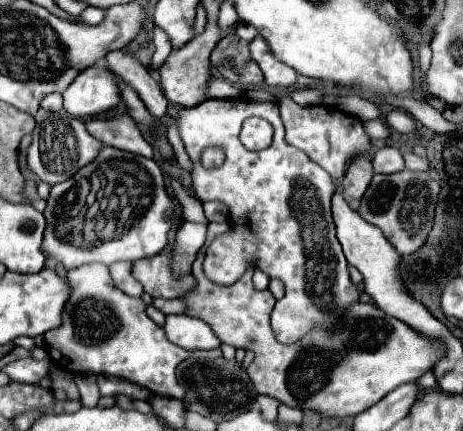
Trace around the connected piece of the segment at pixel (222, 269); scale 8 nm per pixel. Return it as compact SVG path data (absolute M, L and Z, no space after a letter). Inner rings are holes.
M207 99L207 101L203 101L203 103L197 105L197 107L183 109L183 111L181 111L179 133L181 133L181 139L183 139L183 143L185 143L185 149L187 149L189 157L191 157L191 161L193 161L193 173L191 173L191 175L193 175L193 185L195 185L195 193L197 193L199 201L221 201L221 203L225 203L225 205L229 207L231 231L229 231L227 235L217 237L217 239L209 245L207 255L205 255L205 273L207 273L207 277L213 279L215 283L231 285L231 283L235 283L235 281L245 273L247 265L253 263L257 269L265 271L269 277L281 279L281 281L285 283L285 297L277 301L277 305L275 305L275 309L273 309L273 315L271 315L271 327L273 327L273 331L275 331L275 337L277 337L281 343L295 343L295 341L303 339L303 335L311 333L313 329L335 331L335 329L339 327L339 319L343 317L343 313L347 311L347 307L351 307L353 301L359 301L359 289L357 289L357 285L355 285L355 283L351 281L351 277L349 277L347 261L345 261L345 255L343 255L343 251L341 251L341 247L339 247L339 241L337 241L337 237L335 237L335 223L333 223L333 219L331 219L331 197L333 197L333 193L335 193L335 185L333 185L333 179L327 175L327 171L323 171L323 169L321 169L317 163L313 163L303 151L291 147L291 145L285 141L285 129L283 129L283 123L281 123L281 119L279 119L279 103L277 103L277 101L275 101L275 103L247 103L247 101L243 101L243 99ZM253 115L267 119L267 121L275 127L273 143L271 143L271 147L267 147L265 151L247 151L247 149L241 145L241 141L239 141L239 131L241 131L243 121L245 121L247 117L253 117ZM207 147L219 147L219 149L223 149L223 153L225 153L223 165L211 167L211 169L207 169L207 167L201 165L201 153L203 153L203 149L207 149Z

